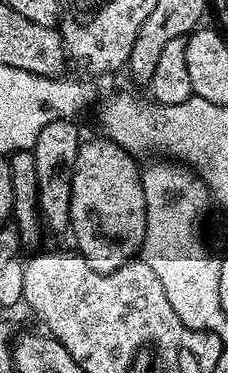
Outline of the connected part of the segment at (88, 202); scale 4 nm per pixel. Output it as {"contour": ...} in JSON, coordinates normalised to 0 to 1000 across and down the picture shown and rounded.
{"contour":[[[430,367],[430,381],[360,378],[311,483],[311,627],[338,635],[333,668],[456,735],[504,729],[614,673],[645,611],[645,547],[618,491],[605,426],[522,386]]]}

